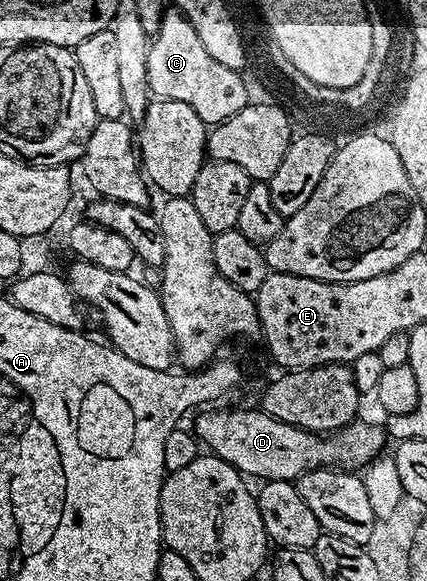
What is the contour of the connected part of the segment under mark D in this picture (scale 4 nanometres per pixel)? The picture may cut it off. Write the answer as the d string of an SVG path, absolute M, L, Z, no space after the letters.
M211 407L206 411L200 412L193 424L193 432L204 446L207 445L212 454L221 459L225 459L225 463L229 463L240 473L251 477L263 477L264 482L269 481L289 481L294 482L301 475L305 475L311 469L320 467L338 467L348 471L359 471L371 464L376 457L384 452L383 444L389 441L388 434L385 432L384 426L370 425L367 421L356 419L345 428L326 435L322 433L310 433L301 427L293 427L289 423L281 423L277 419L273 419L268 415L255 409L219 409L223 407Z

